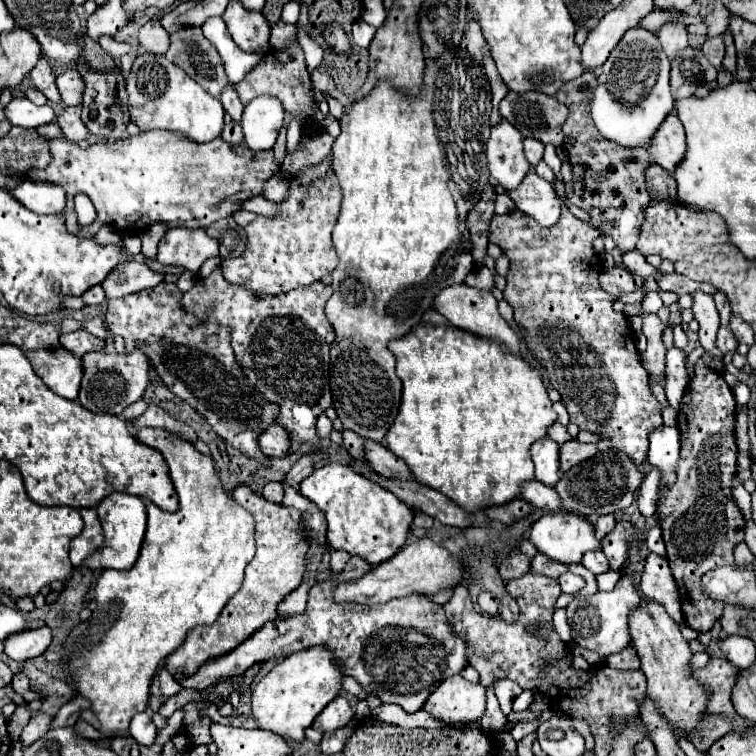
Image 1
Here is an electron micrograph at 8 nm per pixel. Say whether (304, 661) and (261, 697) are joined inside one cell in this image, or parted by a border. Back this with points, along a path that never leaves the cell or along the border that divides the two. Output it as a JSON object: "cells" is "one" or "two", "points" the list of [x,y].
{"cells":"one","points":[[292,680]]}

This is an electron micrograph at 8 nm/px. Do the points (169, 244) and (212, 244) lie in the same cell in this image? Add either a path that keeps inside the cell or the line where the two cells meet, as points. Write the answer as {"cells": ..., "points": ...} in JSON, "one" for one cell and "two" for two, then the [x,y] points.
{"cells":"one","points":[[174,239]]}

